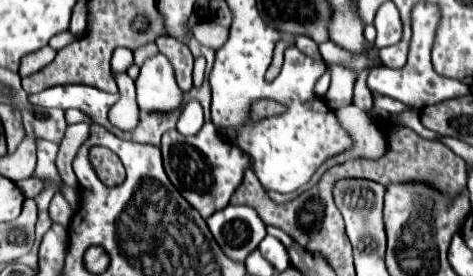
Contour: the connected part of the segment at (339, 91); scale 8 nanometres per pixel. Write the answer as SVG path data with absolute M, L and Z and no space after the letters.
M330 64L330 76L332 76L332 84L326 92L326 100L336 110L336 108L350 104L358 72L354 72L352 68L346 68L342 64Z

